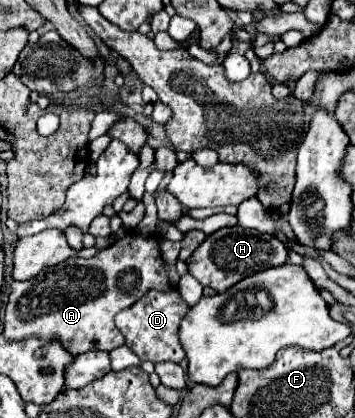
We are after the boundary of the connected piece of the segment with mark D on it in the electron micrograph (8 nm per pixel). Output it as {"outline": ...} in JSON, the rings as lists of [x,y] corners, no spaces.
{"outline":[[[151,289],[137,303],[133,303],[129,309],[123,309],[121,313],[117,313],[115,315],[115,325],[123,333],[125,345],[141,361],[149,359],[153,363],[161,363],[161,361],[179,363],[179,361],[185,359],[185,351],[181,349],[177,331],[179,331],[179,323],[185,317],[187,311],[189,311],[189,305],[181,299],[177,289],[171,289],[171,291]]]}

